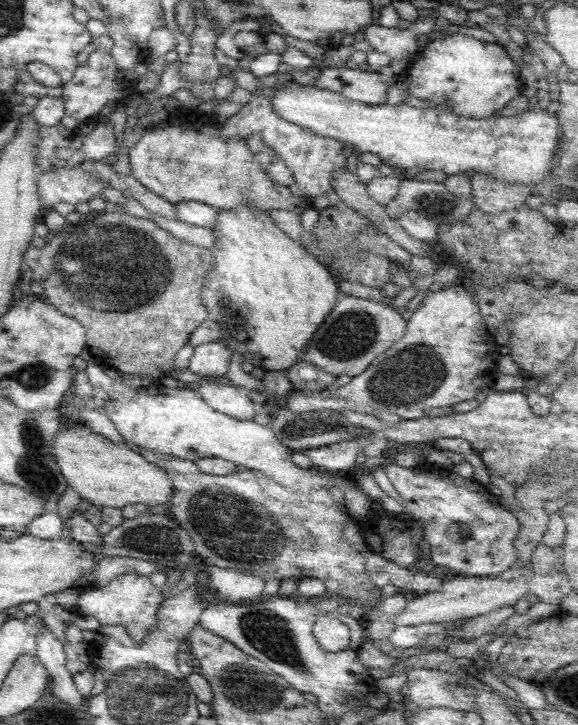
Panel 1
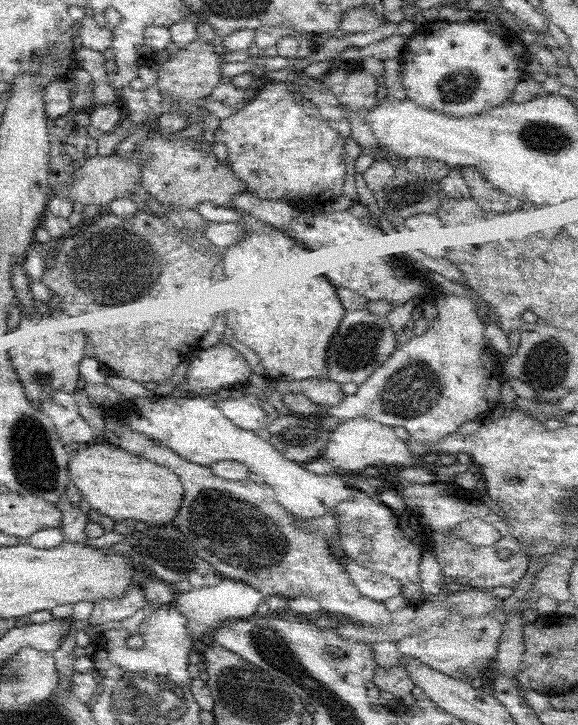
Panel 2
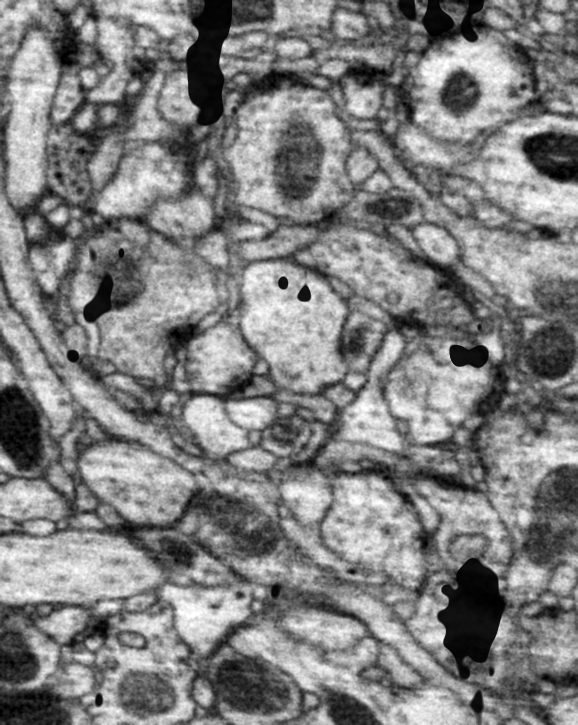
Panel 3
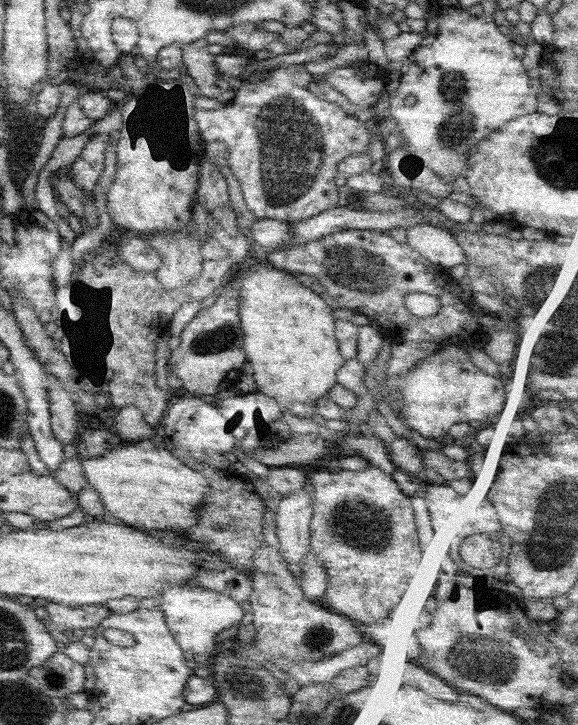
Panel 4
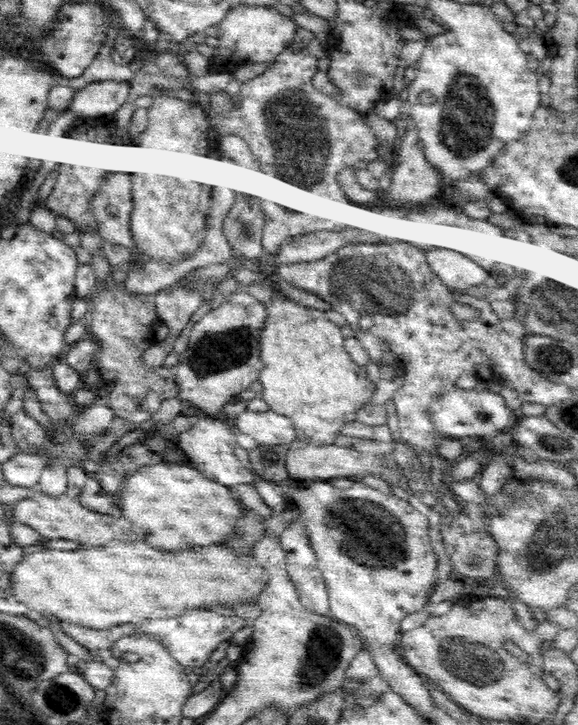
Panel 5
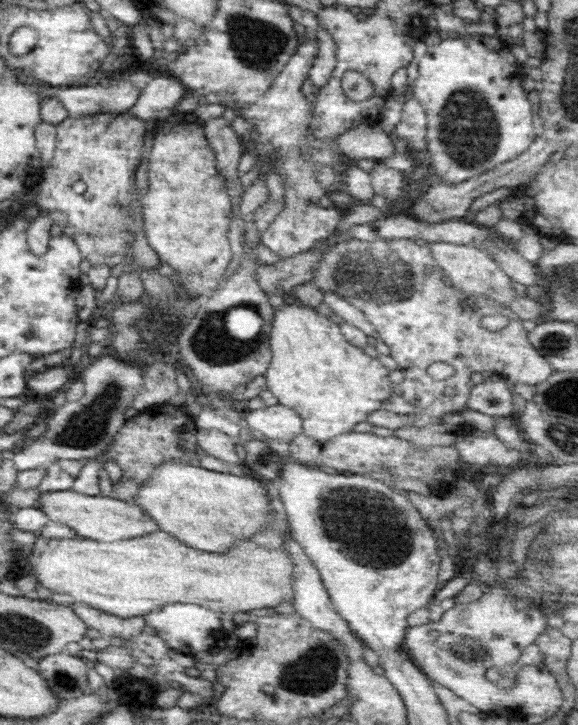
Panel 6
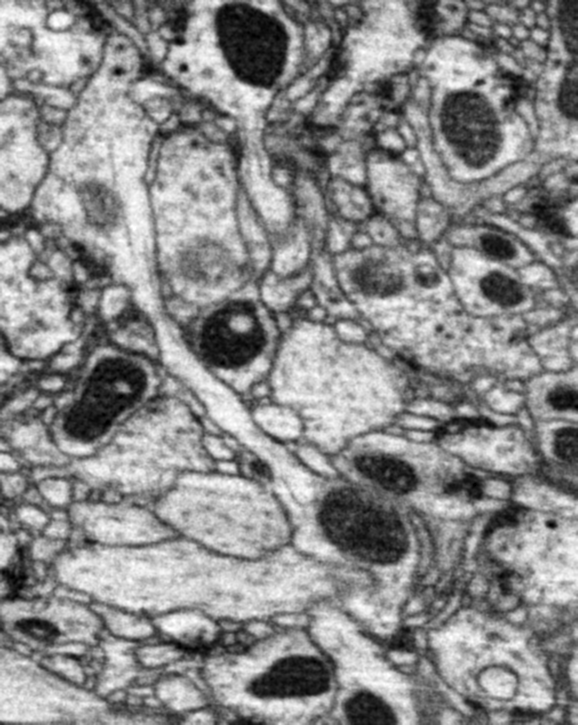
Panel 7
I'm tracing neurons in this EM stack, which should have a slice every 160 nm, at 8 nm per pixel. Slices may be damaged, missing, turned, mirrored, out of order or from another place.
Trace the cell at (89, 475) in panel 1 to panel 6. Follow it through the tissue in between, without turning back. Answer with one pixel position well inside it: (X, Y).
(211, 512)

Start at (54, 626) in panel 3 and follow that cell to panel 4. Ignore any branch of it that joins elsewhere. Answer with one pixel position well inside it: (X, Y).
(59, 617)

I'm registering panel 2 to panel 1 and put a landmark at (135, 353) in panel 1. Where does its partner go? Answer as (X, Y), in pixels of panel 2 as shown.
(137, 361)

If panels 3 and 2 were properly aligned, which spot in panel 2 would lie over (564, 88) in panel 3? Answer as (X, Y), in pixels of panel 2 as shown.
(560, 71)

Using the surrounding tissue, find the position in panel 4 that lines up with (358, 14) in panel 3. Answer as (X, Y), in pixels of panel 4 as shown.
(353, 12)

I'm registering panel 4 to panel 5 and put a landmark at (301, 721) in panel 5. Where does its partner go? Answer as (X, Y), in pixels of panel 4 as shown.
(294, 716)

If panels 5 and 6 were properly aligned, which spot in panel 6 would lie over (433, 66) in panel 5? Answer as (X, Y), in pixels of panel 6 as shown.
(431, 74)

